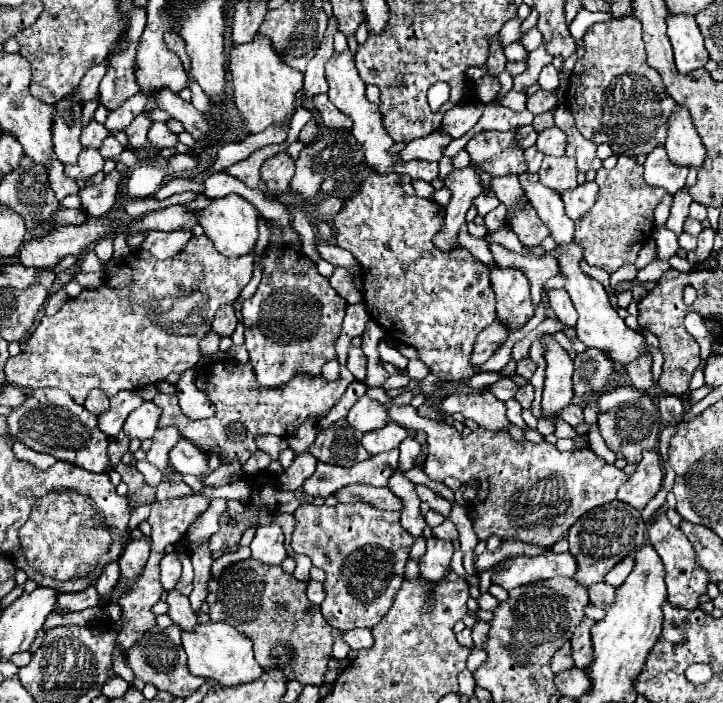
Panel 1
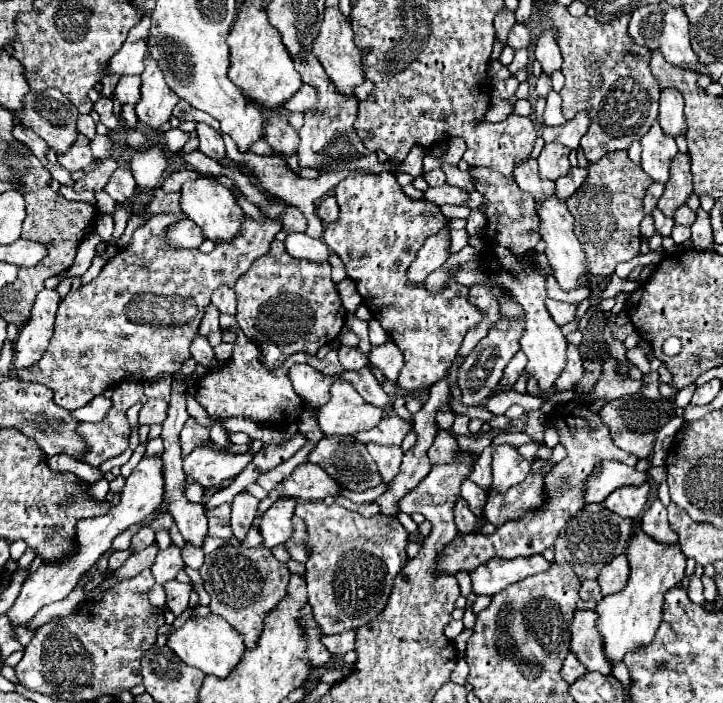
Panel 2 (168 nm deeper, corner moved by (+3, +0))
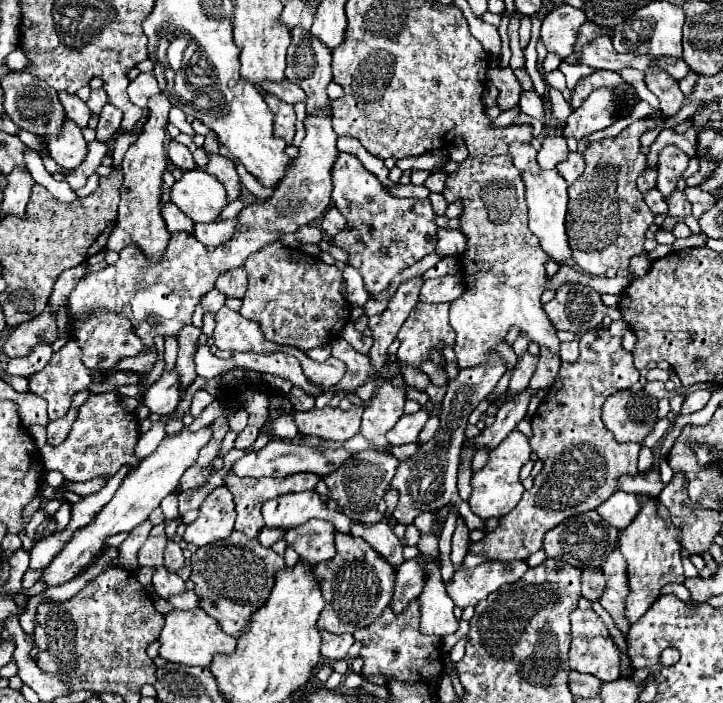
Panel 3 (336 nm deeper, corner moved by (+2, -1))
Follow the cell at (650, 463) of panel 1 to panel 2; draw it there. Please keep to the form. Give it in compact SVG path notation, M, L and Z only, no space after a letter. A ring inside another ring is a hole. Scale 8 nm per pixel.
M649 483L639 487L625 485L625 489L615 489L615 493L611 493L603 505L621 517L637 519L645 509L647 497L649 497Z

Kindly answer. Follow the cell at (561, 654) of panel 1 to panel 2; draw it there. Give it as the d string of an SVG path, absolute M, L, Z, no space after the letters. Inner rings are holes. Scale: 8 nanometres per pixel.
M569 653L569 655L567 655L567 659L563 661L561 677L563 677L567 683L573 683L573 681L575 681L577 677L581 677L583 673L587 673L585 665L581 665L581 661L579 661L573 653Z

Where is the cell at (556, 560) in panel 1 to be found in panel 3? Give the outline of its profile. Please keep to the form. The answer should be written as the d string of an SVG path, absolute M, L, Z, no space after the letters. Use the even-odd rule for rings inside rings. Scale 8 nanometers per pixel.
M484 562L472 570L454 572L446 592L456 606L476 606L502 584L516 582L528 570L526 562Z

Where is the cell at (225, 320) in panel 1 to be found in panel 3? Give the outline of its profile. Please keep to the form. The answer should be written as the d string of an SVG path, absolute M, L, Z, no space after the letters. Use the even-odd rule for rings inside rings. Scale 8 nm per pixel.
M240 266L238 270L228 270L226 274L220 274L216 280L216 288L228 298L242 298L246 292L246 284L248 284L248 274L244 266Z

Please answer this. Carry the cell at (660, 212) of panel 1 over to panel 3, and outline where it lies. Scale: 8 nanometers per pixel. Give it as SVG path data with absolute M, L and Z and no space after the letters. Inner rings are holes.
M648 166L648 170L646 172L642 172L642 176L638 178L638 190L640 192L648 192L650 188L654 188L656 186L656 168L650 168Z

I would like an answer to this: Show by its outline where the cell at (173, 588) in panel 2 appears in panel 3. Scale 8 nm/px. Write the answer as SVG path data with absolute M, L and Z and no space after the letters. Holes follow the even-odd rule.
M164 566L154 568L154 578L152 578L152 586L156 590L156 594L160 598L168 598L170 594L180 594L184 592L184 580L180 580L174 572L164 570Z

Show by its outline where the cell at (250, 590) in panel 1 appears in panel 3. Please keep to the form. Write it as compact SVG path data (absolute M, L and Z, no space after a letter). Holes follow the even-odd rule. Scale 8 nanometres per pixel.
M232 530L228 538L198 548L190 558L190 566L190 580L194 582L198 606L218 620L226 634L238 638L254 610L258 610L270 596L274 574L284 568L284 558L272 548L262 546L258 540L246 538L238 530Z

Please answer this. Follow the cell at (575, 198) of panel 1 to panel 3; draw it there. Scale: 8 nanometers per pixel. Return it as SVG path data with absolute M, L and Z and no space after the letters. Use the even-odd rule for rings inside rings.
M570 152L568 158L560 164L556 164L560 176L568 182L568 184L574 184L574 180L582 174L584 170L584 160L582 160L582 154L580 152Z

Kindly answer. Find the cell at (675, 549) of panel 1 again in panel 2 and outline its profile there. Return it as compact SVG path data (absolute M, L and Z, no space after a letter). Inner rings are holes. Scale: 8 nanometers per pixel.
M655 499L651 507L645 511L645 515L641 517L641 529L661 545L677 543L677 533L671 531L667 521L667 509L661 505L659 499Z

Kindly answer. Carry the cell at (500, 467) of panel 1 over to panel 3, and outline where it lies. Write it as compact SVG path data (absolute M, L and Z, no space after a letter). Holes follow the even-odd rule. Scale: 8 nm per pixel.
M656 468L636 474L634 478L620 478L620 490L624 492L632 492L632 494L640 494L640 496L650 496L650 498L658 498L660 492L664 488L664 482L660 480L660 472Z

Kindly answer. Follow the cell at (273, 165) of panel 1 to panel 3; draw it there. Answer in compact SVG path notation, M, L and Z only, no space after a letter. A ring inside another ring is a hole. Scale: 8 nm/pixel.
M264 94L266 104L270 106L270 110L276 114L274 118L274 128L276 128L276 136L284 138L288 144L294 138L294 122L296 122L296 114L294 114L294 106L282 102L280 98L274 98L274 94Z

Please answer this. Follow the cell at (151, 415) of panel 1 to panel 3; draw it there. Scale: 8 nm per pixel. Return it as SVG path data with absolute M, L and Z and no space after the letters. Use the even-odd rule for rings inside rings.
M176 368L170 372L162 372L162 376L148 388L144 404L150 408L152 414L166 416L176 410L180 402L178 394L178 372Z

